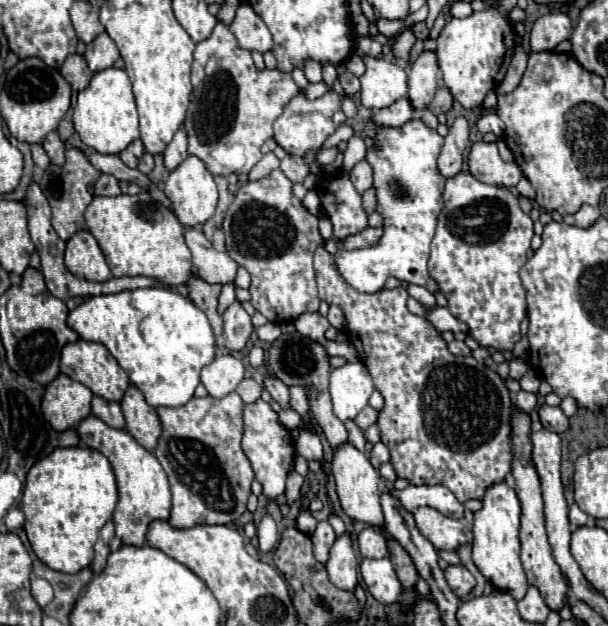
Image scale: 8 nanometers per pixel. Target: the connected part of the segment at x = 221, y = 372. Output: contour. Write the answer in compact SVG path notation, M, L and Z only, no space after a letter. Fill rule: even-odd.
M219 355L201 371L201 383L211 397L225 397L243 379L243 363L235 355Z

